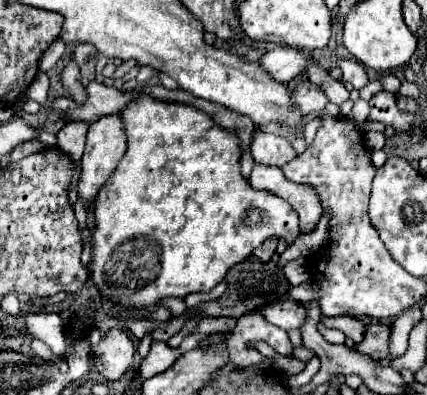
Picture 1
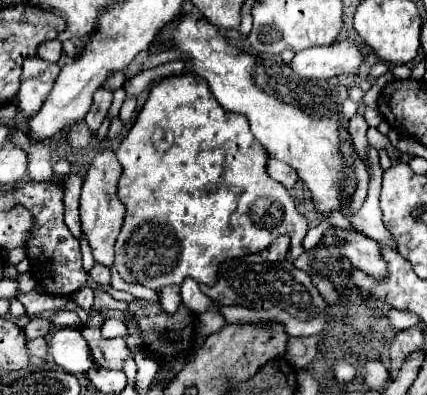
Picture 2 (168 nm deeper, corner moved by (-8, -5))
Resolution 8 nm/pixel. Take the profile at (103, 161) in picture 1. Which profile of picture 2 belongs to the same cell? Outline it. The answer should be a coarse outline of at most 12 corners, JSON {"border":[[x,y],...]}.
{"border":[[100,152],[82,184],[82,232],[96,262],[114,264],[124,222],[122,166]]}

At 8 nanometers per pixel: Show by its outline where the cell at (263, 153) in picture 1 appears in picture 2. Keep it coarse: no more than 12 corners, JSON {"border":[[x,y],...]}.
{"border":[[268,160],[268,174],[288,190],[298,182],[296,170]]}

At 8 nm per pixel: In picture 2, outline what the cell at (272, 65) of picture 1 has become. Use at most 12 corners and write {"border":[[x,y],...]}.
{"border":[[350,38],[298,52],[292,70],[308,80],[356,74],[360,48]]}

